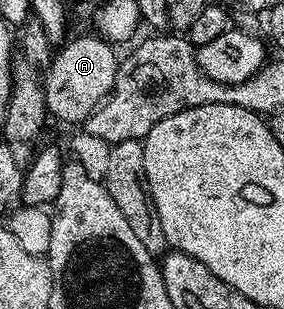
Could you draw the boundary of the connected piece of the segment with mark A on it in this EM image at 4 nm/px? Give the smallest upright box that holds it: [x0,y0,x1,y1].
[43,35,118,122]

